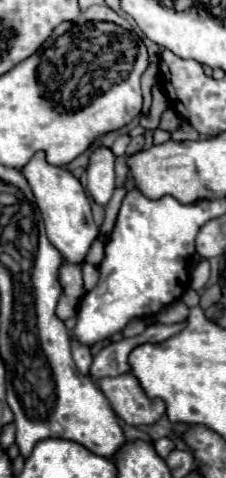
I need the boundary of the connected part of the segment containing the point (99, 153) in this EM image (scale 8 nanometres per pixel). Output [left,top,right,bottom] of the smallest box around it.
[87,146,115,206]

